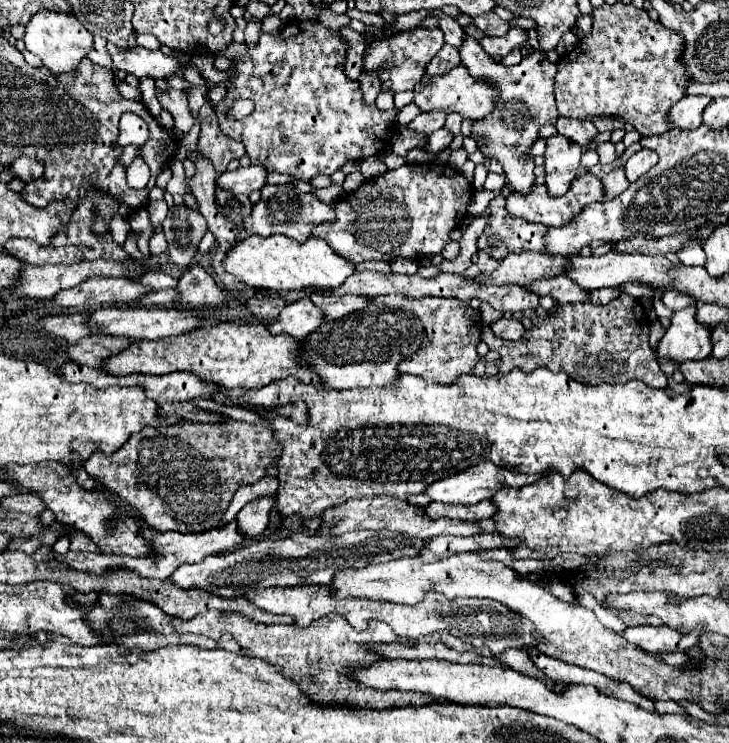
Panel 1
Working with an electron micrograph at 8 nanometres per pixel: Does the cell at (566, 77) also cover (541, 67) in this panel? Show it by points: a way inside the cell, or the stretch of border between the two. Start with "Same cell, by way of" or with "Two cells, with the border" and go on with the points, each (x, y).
Two cells, with the border (557, 62), (558, 70), (555, 76), (554, 95), (555, 102), (558, 108), (558, 113), (561, 116)

